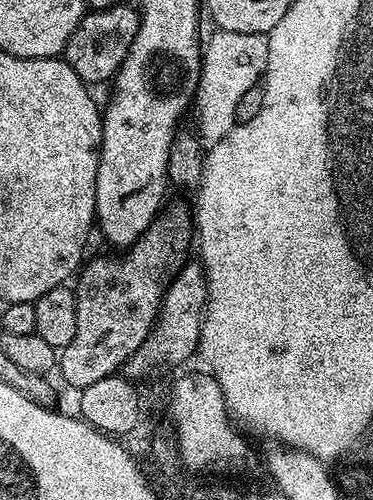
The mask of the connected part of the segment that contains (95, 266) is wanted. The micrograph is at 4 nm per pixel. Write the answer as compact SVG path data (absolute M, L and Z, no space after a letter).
M182 207L179 211L169 211L169 209L163 210L155 219L153 225L143 233L131 247L125 248L121 252L122 255L119 259L94 259L85 264L77 272L76 280L78 279L78 287L73 288L74 296L76 297L76 337L72 337L72 341L68 341L66 347L61 348L60 354L56 359L56 371L57 374L62 374L62 379L70 387L75 389L81 389L88 385L94 384L95 381L100 381L104 377L121 372L125 368L126 362L132 357L132 353L136 353L136 349L140 349L140 345L144 345L144 341L150 335L150 330L153 329L158 317L158 312L162 305L162 297L166 294L166 288L171 279L177 275L178 270L188 262L188 255L186 250L192 247L192 211L186 207Z

